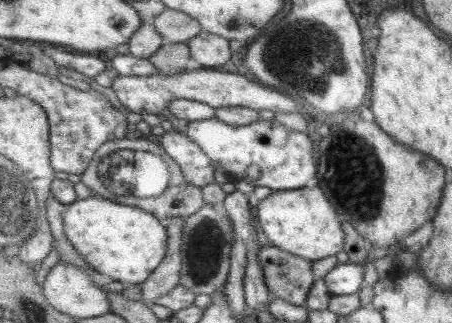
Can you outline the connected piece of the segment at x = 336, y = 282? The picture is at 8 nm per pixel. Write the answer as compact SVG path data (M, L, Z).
M344 262L336 265L325 275L325 282L336 295L359 293L365 283L365 266L359 263Z

